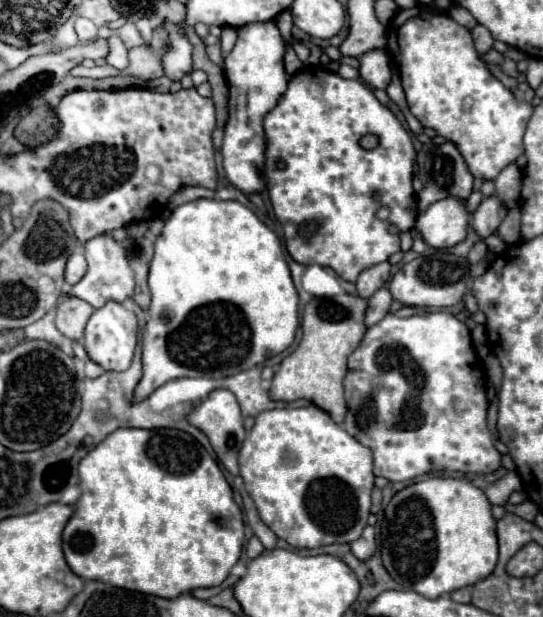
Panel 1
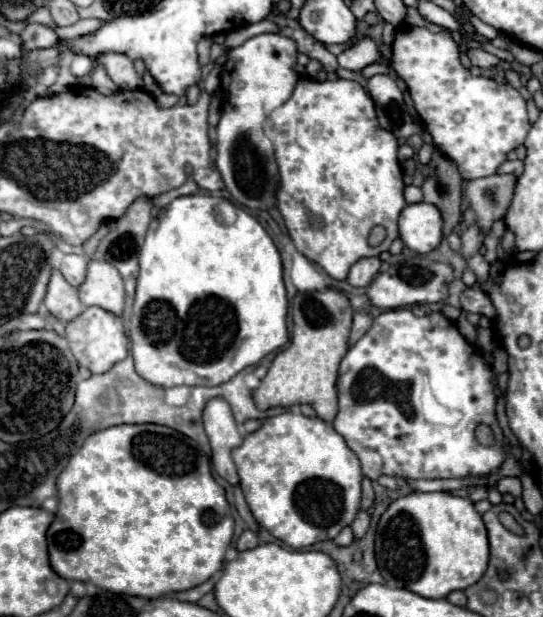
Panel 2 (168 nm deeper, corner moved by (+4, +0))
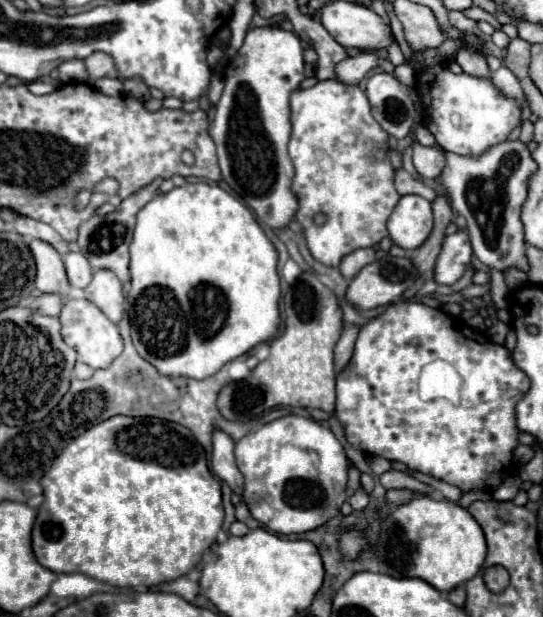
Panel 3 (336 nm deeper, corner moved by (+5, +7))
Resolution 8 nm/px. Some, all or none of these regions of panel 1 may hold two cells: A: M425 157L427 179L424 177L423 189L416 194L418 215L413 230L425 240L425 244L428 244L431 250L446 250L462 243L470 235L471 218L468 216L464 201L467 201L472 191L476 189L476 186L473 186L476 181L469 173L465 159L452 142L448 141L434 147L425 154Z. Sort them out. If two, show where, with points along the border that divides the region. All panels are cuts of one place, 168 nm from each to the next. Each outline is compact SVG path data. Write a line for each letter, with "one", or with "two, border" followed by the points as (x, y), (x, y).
A: two, border (463, 201), (445, 197), (418, 211)

